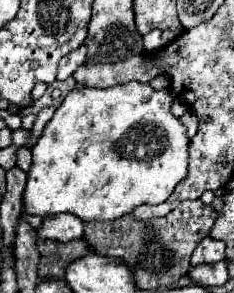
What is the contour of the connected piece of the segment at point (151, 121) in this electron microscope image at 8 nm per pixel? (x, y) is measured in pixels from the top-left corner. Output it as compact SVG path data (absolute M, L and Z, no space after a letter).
M127 82L121 86L113 86L113 88L81 88L81 90L71 90L63 104L57 108L55 116L47 122L47 126L43 128L37 144L33 146L33 162L29 168L29 178L27 178L27 188L23 192L23 206L25 212L29 216L55 216L55 214L63 214L63 212L71 212L75 216L79 216L83 222L89 220L115 220L121 218L125 214L129 214L135 206L141 204L161 204L165 202L173 188L177 186L179 180L185 178L187 174L187 146L189 146L189 138L185 136L185 126L171 114L171 102L175 98L171 96L171 92L165 90L153 90L149 84L141 84L141 82Z

